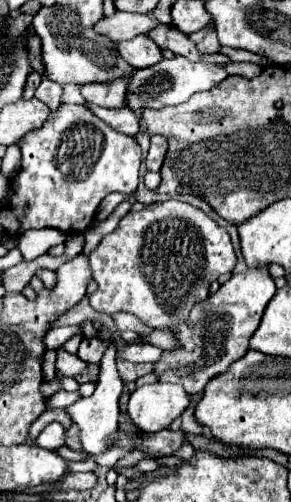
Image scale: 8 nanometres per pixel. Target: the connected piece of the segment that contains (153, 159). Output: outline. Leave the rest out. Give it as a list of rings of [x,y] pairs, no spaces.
[[[153,135],[153,137],[151,137],[151,149],[149,149],[149,155],[147,155],[147,159],[145,159],[147,169],[149,169],[149,171],[159,171],[159,169],[161,169],[161,163],[163,163],[165,153],[167,153],[165,137]]]

